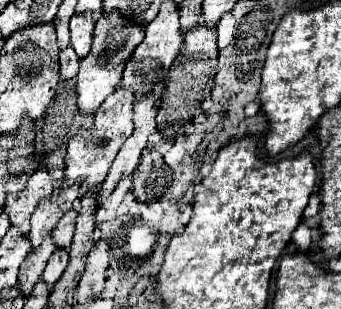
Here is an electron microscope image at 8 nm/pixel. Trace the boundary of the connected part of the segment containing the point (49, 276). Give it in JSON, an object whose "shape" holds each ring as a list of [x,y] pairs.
{"shape":[[[55,250],[53,256],[49,258],[47,266],[45,266],[45,272],[43,272],[41,280],[51,288],[51,286],[61,278],[61,274],[65,272],[67,262],[69,262],[69,254],[67,254],[67,250]]]}

